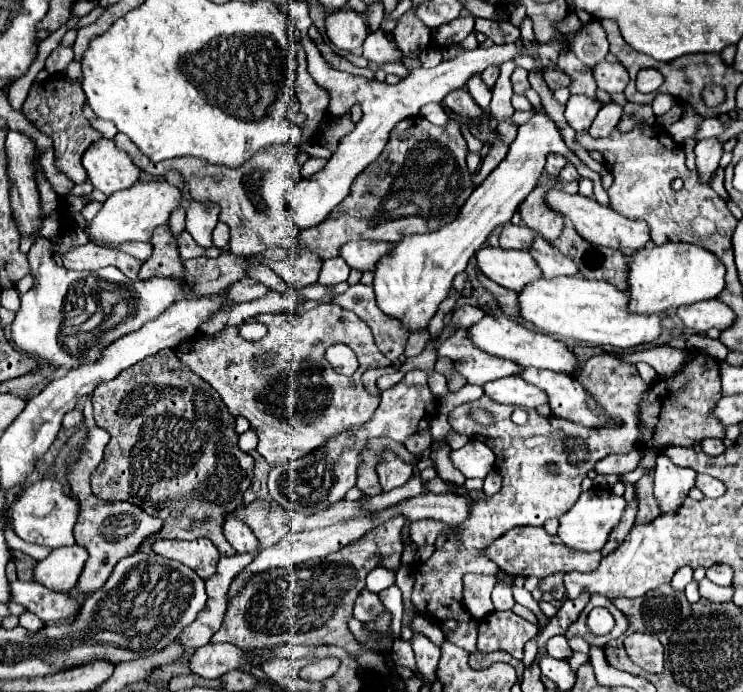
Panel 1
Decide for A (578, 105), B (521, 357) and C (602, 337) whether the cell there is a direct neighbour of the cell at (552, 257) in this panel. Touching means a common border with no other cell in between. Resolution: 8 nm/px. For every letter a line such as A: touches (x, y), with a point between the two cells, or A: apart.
A: apart
B: apart
C: touches (559, 275)

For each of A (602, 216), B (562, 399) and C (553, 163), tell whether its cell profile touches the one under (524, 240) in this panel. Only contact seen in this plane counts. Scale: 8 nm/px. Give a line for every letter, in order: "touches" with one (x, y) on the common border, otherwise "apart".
A: apart
B: apart
C: apart

